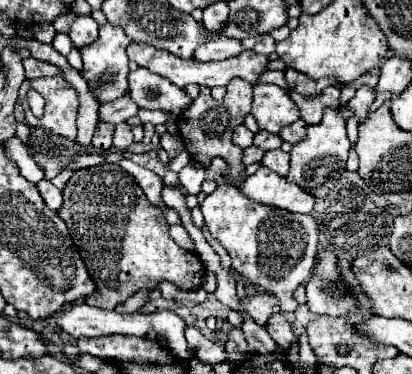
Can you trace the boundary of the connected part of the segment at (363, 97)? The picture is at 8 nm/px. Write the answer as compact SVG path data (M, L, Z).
M364 85L364 87L360 87L360 89L356 91L356 95L354 95L354 99L348 103L348 107L350 107L352 113L362 121L364 117L368 117L368 109L370 109L370 105L372 105L374 99L376 99L374 89Z

